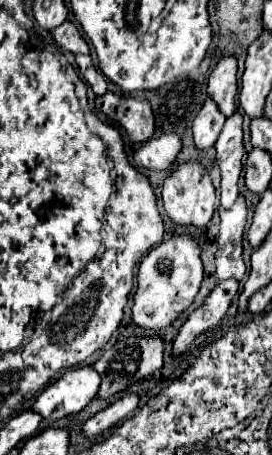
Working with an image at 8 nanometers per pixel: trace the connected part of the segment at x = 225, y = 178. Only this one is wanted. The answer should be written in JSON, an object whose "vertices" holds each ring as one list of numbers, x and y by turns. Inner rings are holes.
{"vertices":[[233,113,227,117,221,135,215,143,217,149,217,165,221,169,221,207,231,207,239,195,237,181,241,175,241,159,245,155,243,147,243,115]]}

